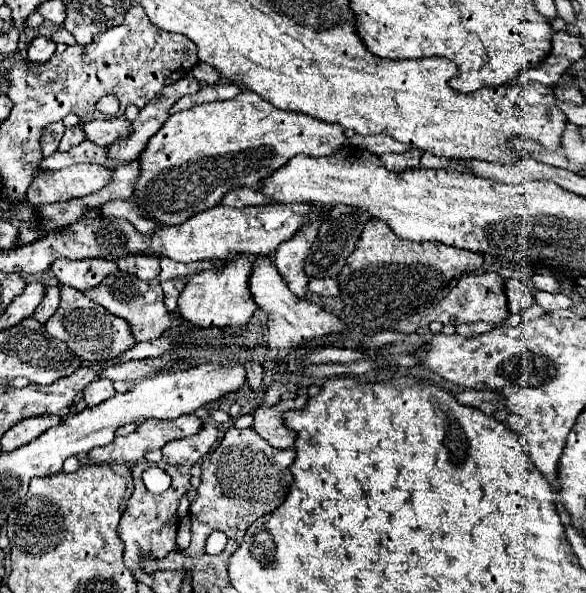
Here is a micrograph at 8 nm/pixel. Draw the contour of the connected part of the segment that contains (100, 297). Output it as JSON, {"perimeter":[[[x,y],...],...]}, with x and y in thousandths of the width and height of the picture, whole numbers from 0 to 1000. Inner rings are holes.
{"perimeter":[[[201,455],[198,462],[188,462],[174,472],[174,479],[167,479],[164,486],[157,489],[143,489],[143,496],[150,503],[157,503],[157,509],[177,516],[188,530],[195,533],[205,533],[212,540],[218,540],[218,546],[225,550],[225,563],[235,577],[242,573],[263,573],[270,567],[276,567],[276,560],[283,553],[294,553],[294,550],[304,550],[307,546],[307,536],[304,530],[294,530],[283,516],[280,516],[280,506],[276,506],[276,482],[273,482],[273,472],[259,472],[259,476],[246,476],[218,459],[208,459]]]}

